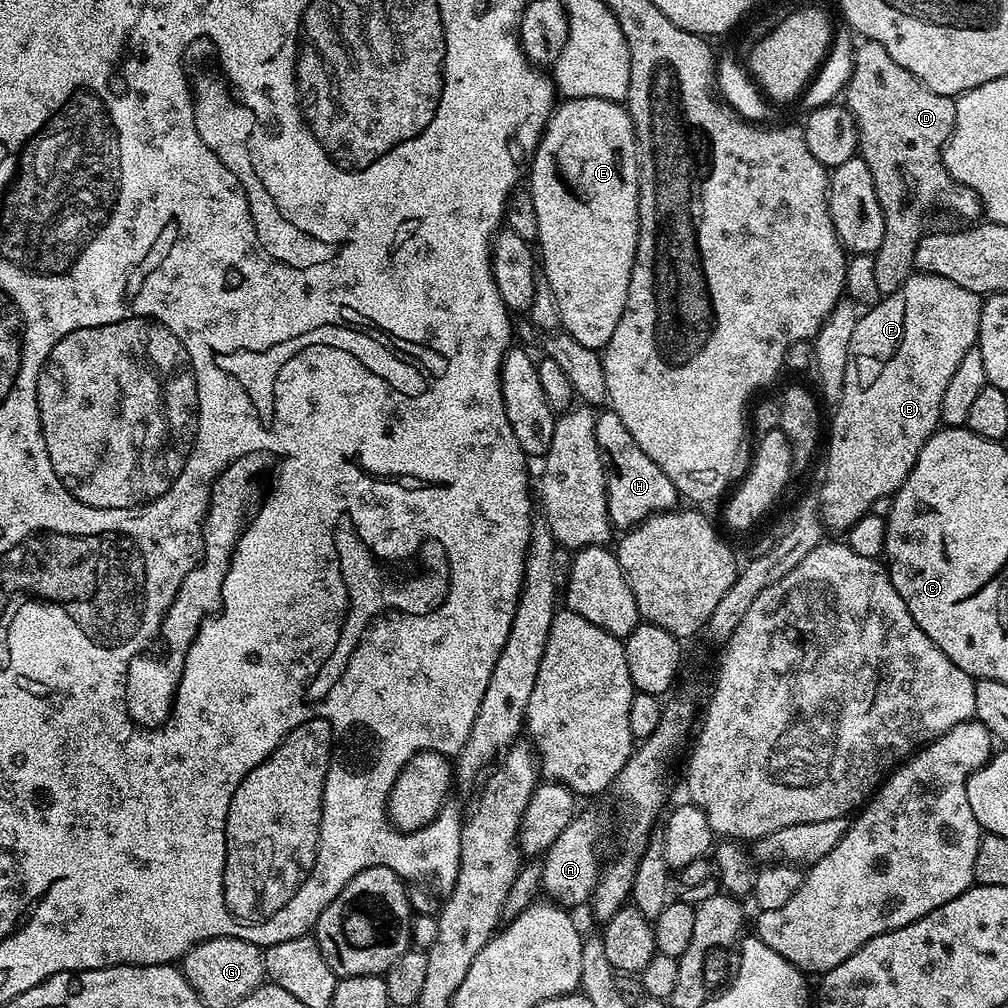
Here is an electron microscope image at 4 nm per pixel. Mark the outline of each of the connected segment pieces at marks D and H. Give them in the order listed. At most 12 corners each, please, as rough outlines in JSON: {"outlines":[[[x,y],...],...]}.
{"outlines":[[[884,47],[855,49],[846,106],[884,233],[880,294],[913,271],[912,216],[981,215],[944,169],[956,100]],[[611,410],[596,416],[617,529],[681,503]]]}

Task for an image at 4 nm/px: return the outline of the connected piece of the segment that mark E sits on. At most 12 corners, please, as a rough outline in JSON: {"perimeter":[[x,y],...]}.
{"perimeter":[[565,99],[530,156],[542,276],[603,350],[640,233],[627,107]]}

